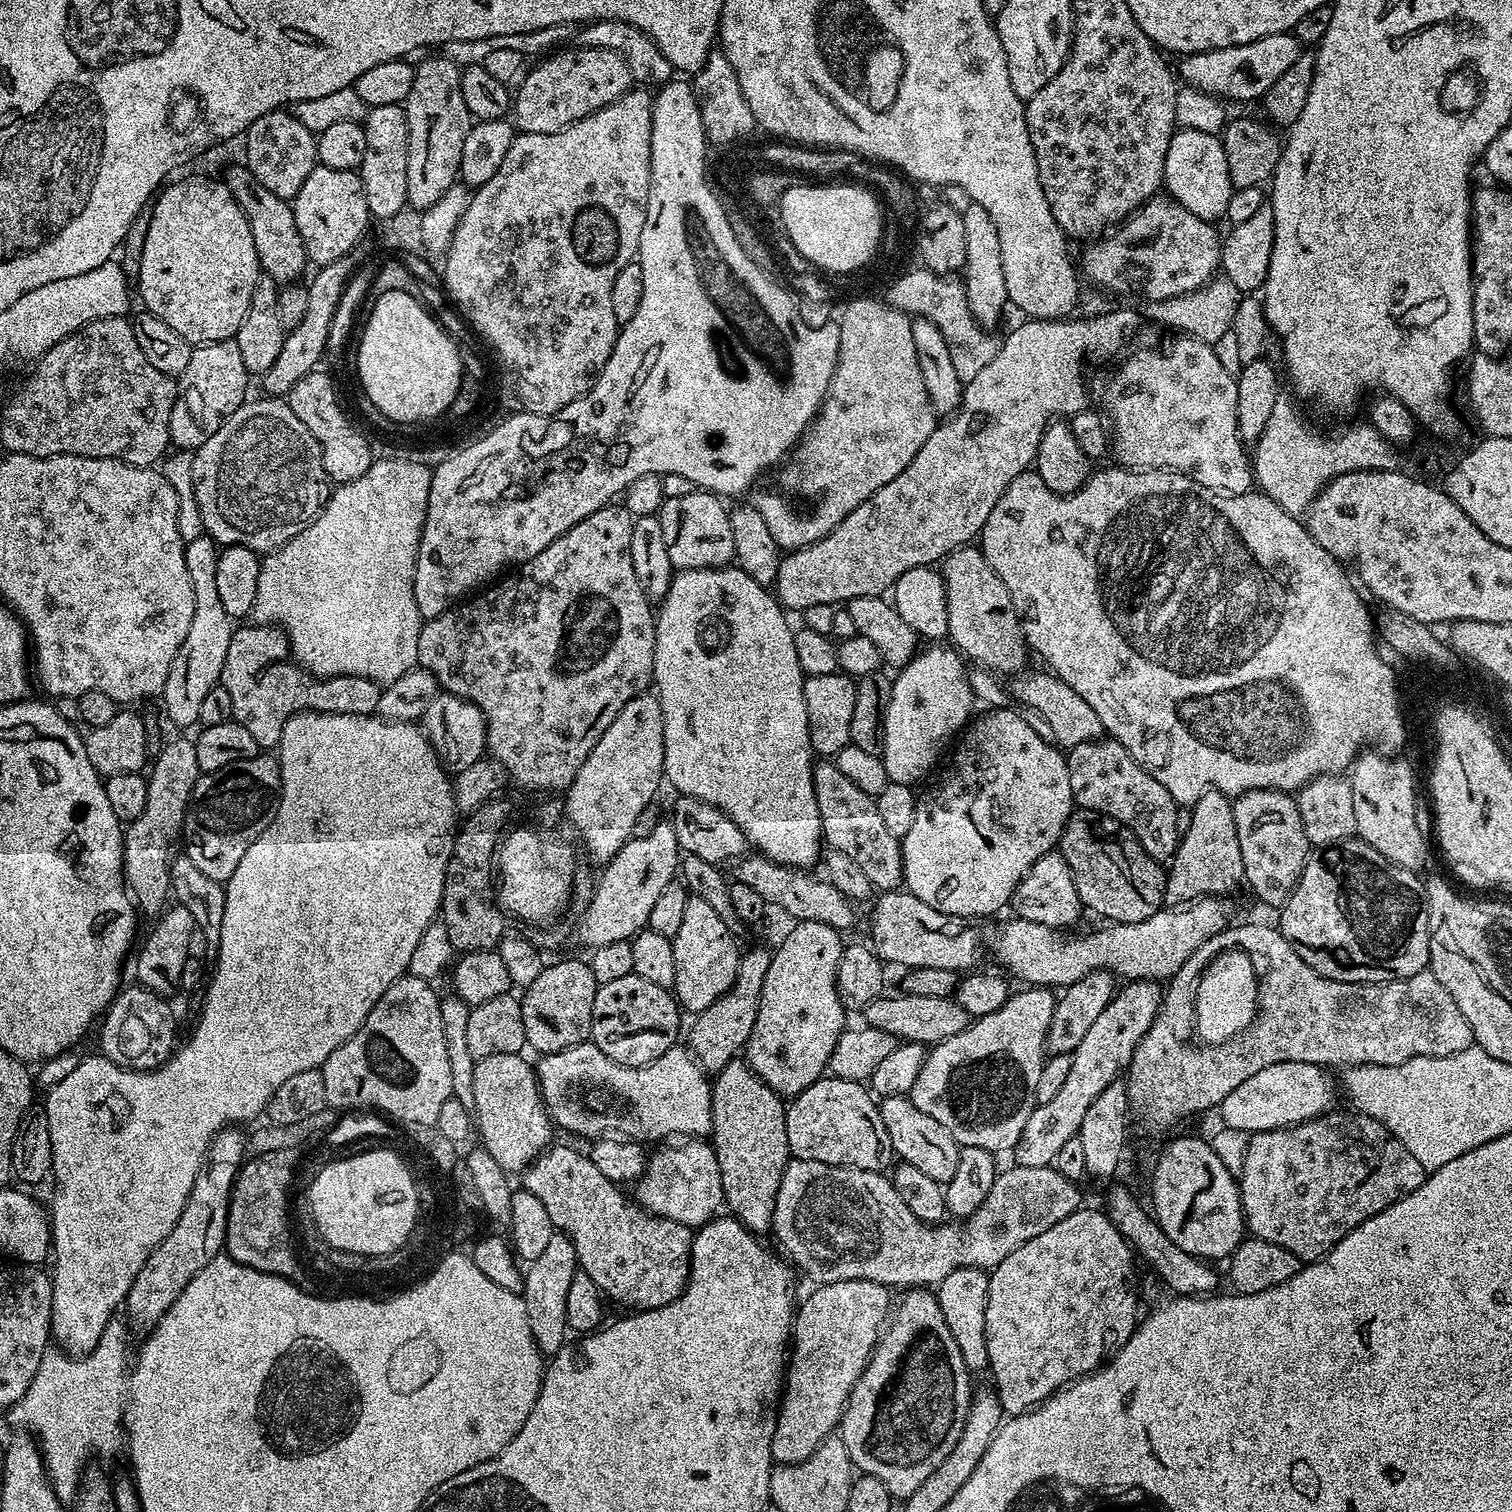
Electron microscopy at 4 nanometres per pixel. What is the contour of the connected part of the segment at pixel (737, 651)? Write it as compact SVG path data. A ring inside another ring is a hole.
M725 566L722 568L686 568L677 571L670 582L670 590L666 590L664 599L659 601L658 611L655 613L656 618L656 645L654 646L654 670L652 671L652 679L654 681L654 695L662 706L662 722L664 723L664 775L667 783L672 783L675 790L682 796L693 796L702 802L706 802L710 806L714 806L718 810L722 810L722 814L726 814L734 822L734 826L738 826L744 832L744 839L749 845L752 844L757 853L762 854L767 860L772 860L775 864L787 864L803 868L811 869L812 863L819 861L822 856L822 833L820 831L820 815L818 814L818 802L814 798L814 786L812 785L812 769L814 767L814 753L812 743L810 742L810 730L808 729L808 719L806 718L806 702L804 701L804 681L806 679L802 666L798 666L798 653L794 650L794 631L793 625L788 625L789 617L786 615L785 609L781 608L779 600L765 585L754 582L754 578L750 578L750 574L746 574L742 569L735 566Z

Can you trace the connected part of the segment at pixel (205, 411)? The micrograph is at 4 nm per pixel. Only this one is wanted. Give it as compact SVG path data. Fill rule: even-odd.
M235 339L193 347L190 363L178 378L176 401L170 414L171 443L180 450L200 448L202 442L222 426L224 419L244 403L249 395L248 380L250 374Z

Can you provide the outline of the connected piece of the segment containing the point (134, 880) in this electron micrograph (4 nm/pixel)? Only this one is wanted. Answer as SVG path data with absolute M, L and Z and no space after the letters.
M191 739L170 741L157 756L155 753L151 768L152 773L146 776L146 810L127 825L124 834L124 878L137 909L143 915L145 912L149 918L163 912L169 903L174 859L172 847L176 840L178 844L181 839L184 812L188 809L194 786L202 775L196 746Z

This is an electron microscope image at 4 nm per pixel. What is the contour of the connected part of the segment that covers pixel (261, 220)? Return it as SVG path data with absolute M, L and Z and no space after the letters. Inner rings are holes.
M229 163L223 169L222 179L230 194L234 194L242 214L246 214L246 222L250 222L250 234L254 238L254 250L258 254L261 273L280 286L299 281L299 276L303 274L304 267L309 267L310 261L302 234L298 234L298 226L294 222L291 203L278 198L278 194L270 194L270 190L266 190L266 186L254 178L247 163Z

